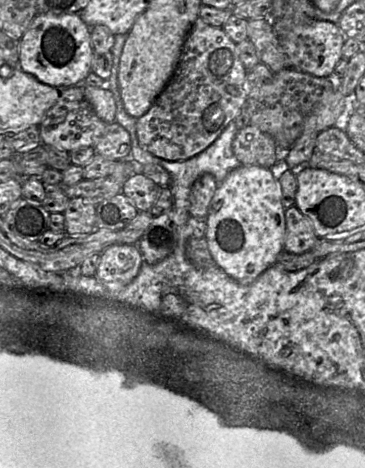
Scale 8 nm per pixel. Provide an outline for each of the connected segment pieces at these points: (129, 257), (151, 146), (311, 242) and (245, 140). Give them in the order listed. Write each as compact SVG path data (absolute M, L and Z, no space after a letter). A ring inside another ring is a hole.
M113 244L100 255L96 277L108 289L122 289L138 275L143 256L136 244Z
M198 17L185 39L180 61L170 81L150 109L136 120L136 134L141 147L168 161L184 161L201 153L235 120L246 103L246 72L238 56L236 43L223 28L211 26Z
M295 205L285 210L285 221L284 249L293 254L311 251L319 240L311 221Z
M252 124L237 131L232 150L241 165L246 166L271 168L280 156L273 138Z

